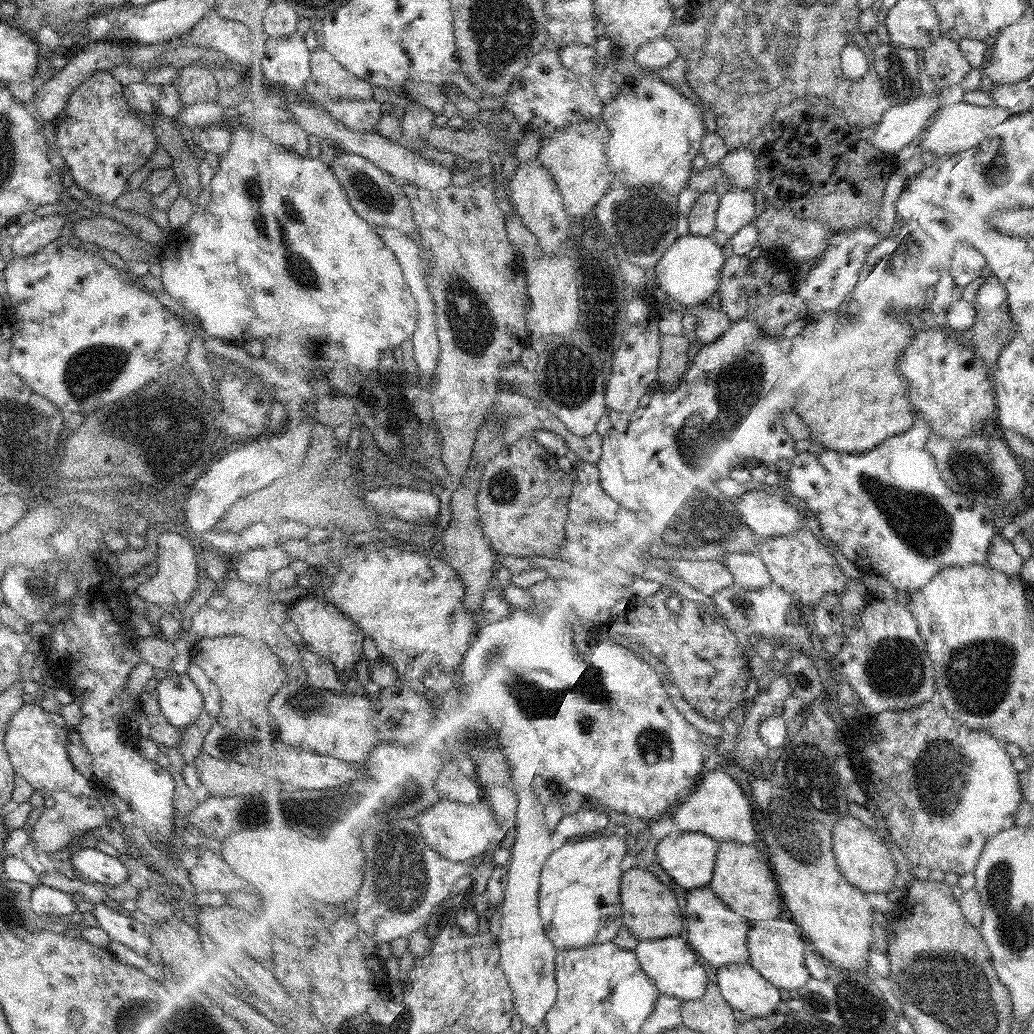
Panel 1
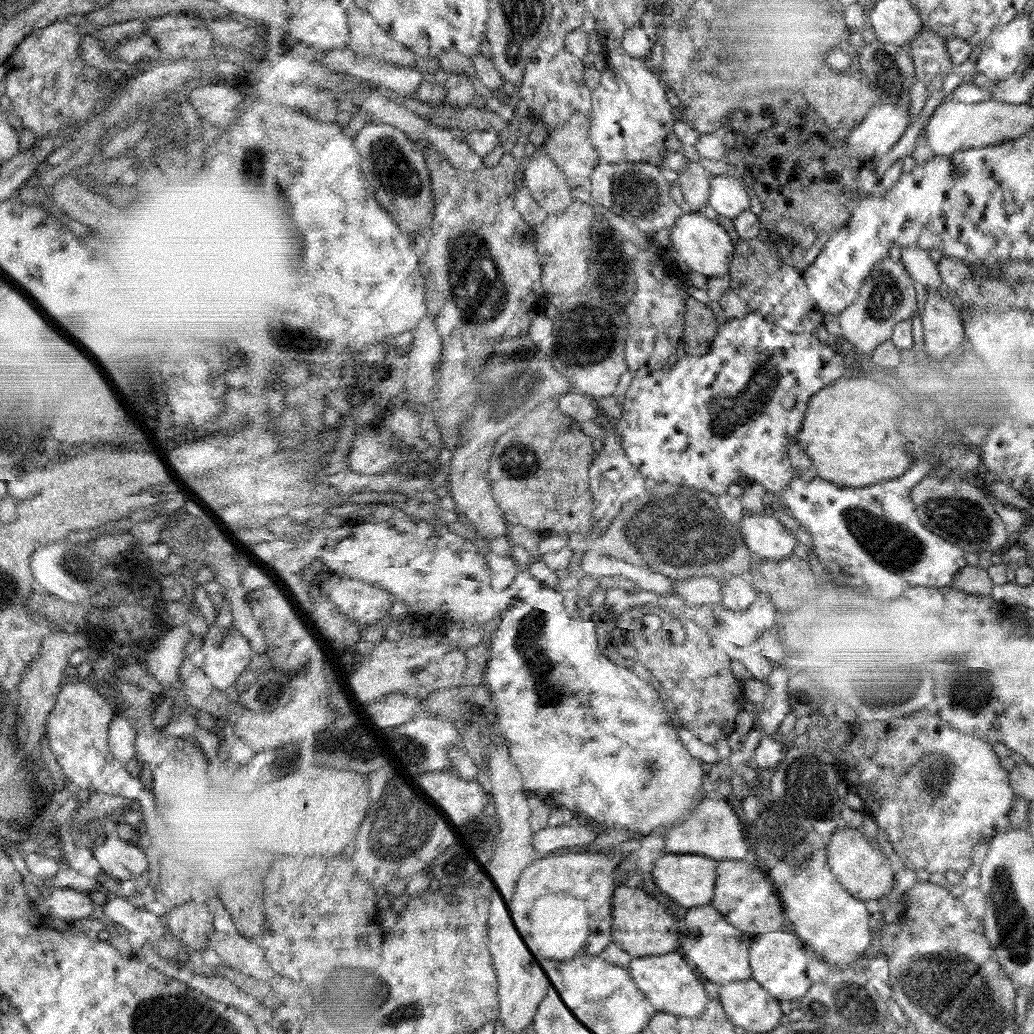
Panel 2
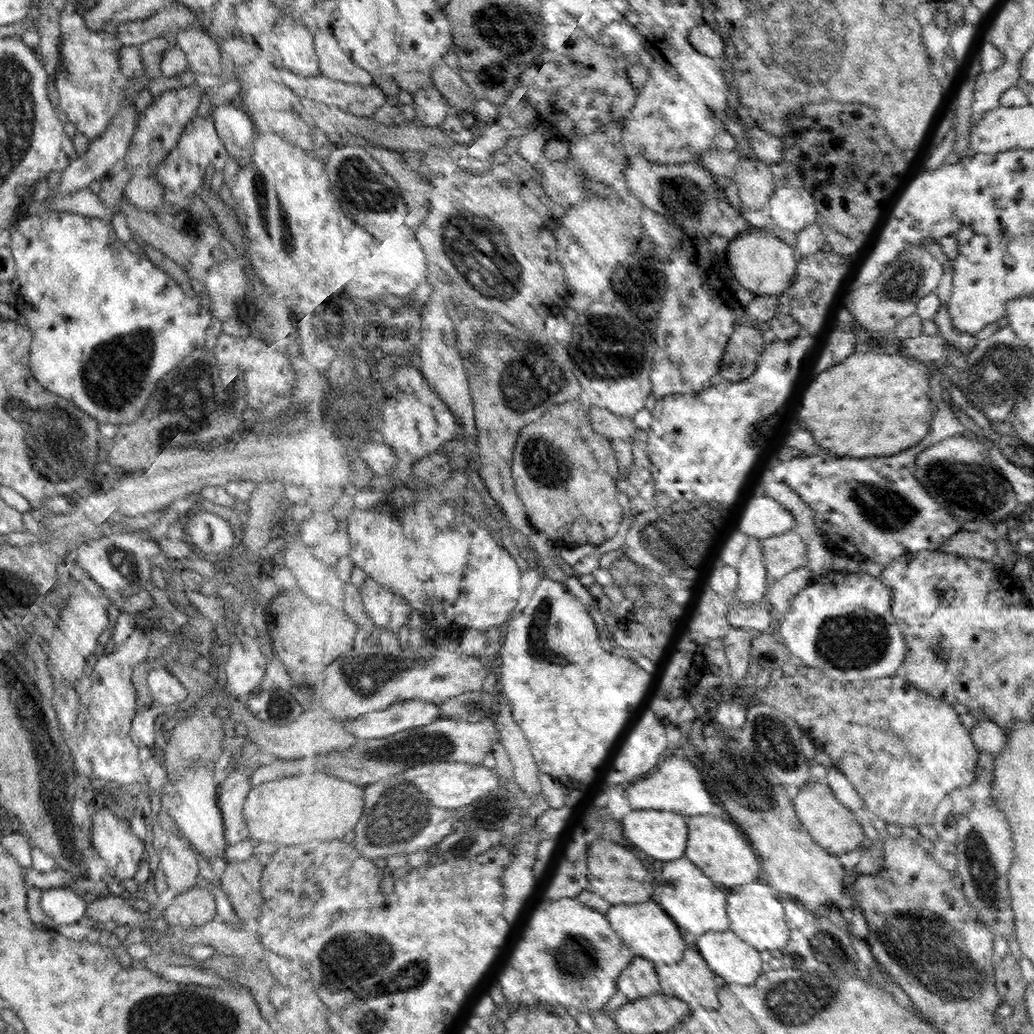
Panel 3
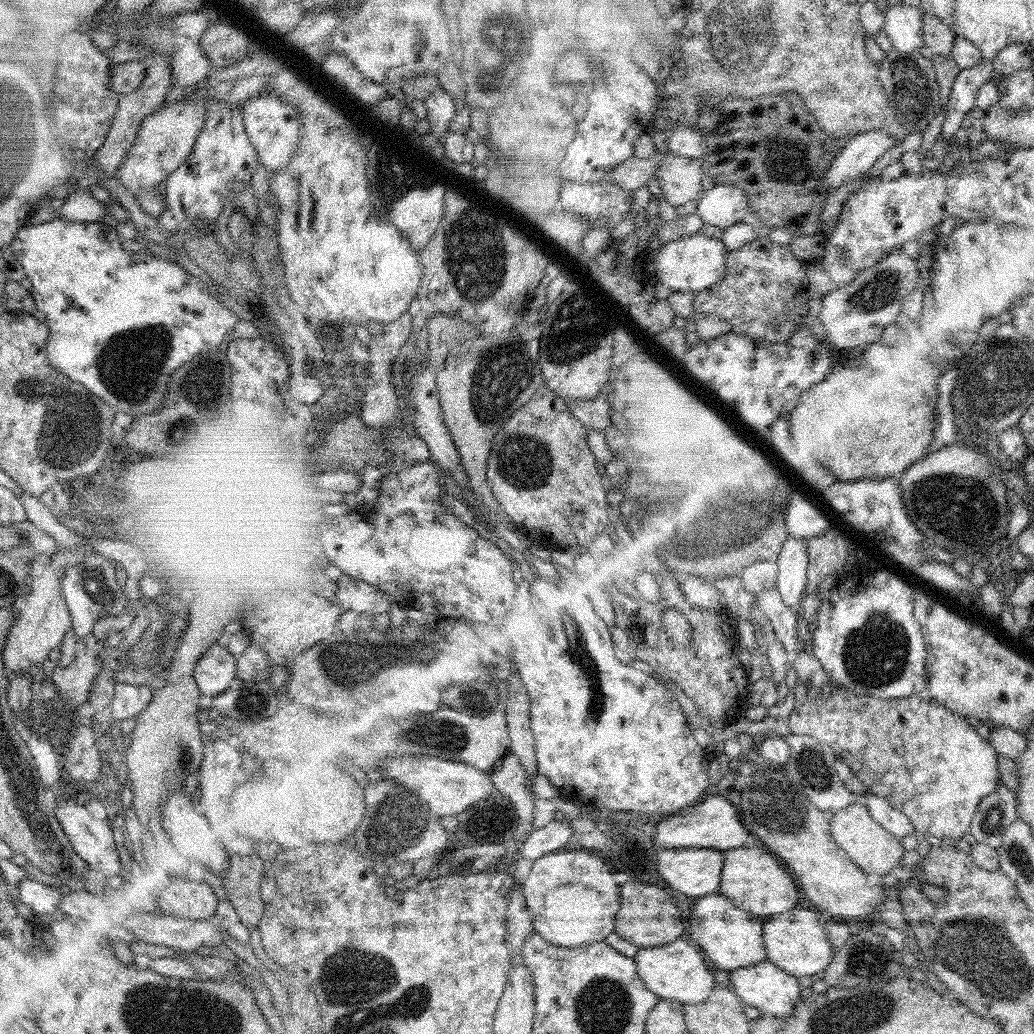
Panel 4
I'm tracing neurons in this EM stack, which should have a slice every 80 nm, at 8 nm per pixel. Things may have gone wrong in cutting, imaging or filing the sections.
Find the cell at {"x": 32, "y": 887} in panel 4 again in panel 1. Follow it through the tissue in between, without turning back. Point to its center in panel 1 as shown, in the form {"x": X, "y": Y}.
{"x": 46, "y": 901}

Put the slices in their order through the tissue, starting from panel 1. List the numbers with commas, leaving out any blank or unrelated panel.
1, 2, 3, 4

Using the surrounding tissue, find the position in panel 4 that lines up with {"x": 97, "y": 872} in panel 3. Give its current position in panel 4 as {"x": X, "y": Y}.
{"x": 78, "y": 868}

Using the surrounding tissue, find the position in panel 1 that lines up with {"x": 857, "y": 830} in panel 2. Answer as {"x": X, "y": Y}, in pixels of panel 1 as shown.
{"x": 857, "y": 822}

